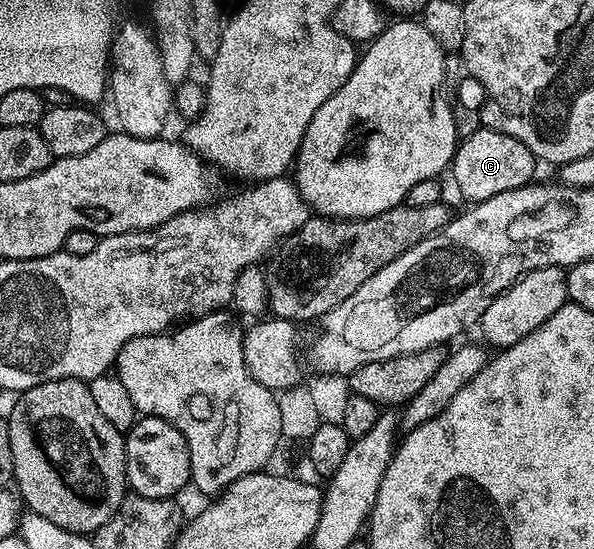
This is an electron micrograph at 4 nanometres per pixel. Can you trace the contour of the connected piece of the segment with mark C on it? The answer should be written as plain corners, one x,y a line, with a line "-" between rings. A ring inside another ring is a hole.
481,127
476,134
465,137
454,152
452,173
454,184
466,202
487,200
496,194
504,194
508,190
524,188
535,179
534,164
536,158
524,142
512,138
503,132
488,127

